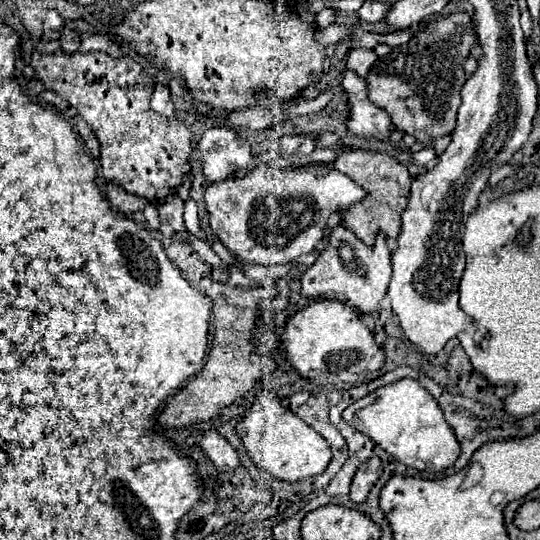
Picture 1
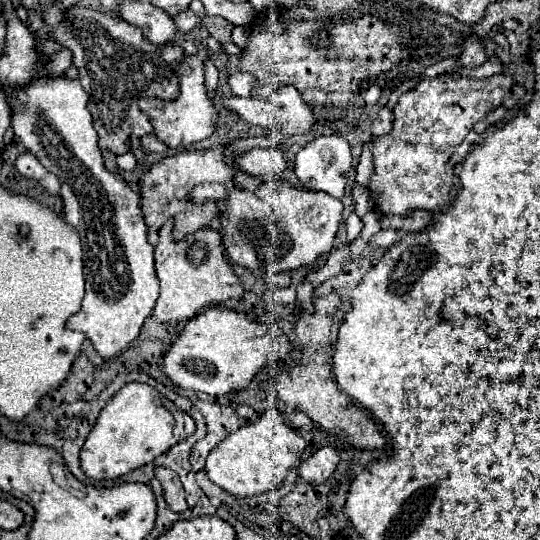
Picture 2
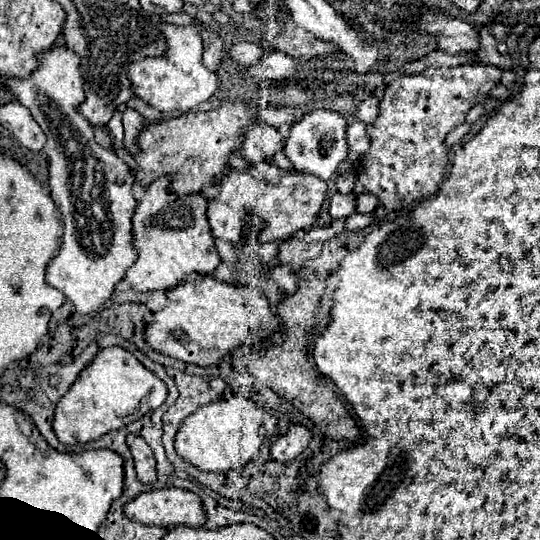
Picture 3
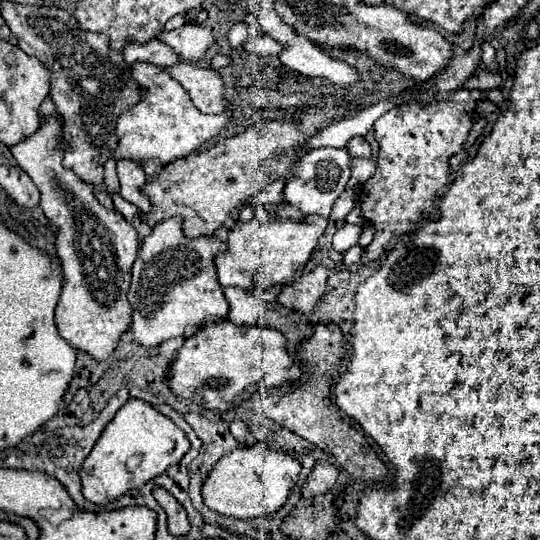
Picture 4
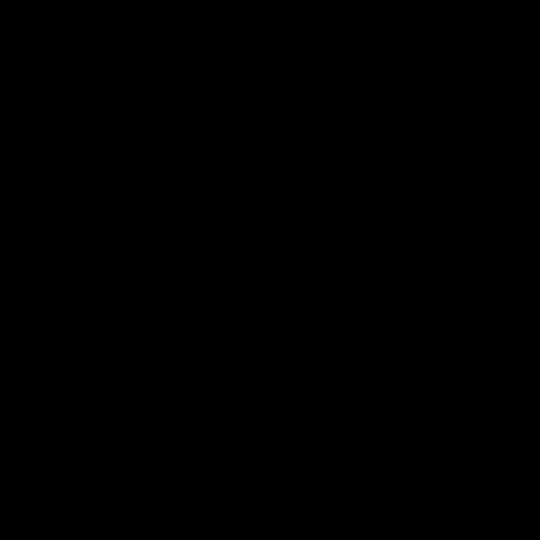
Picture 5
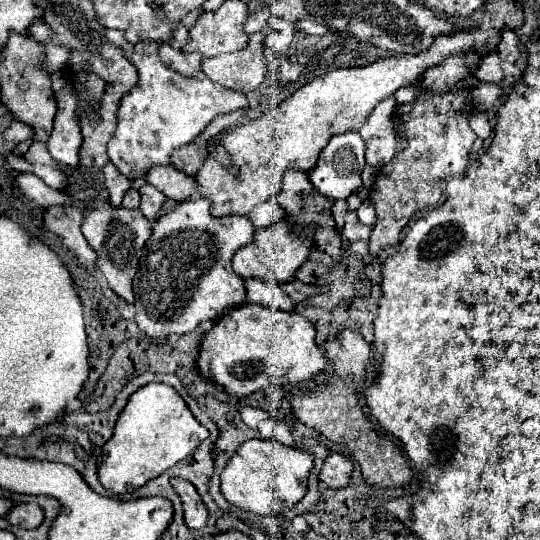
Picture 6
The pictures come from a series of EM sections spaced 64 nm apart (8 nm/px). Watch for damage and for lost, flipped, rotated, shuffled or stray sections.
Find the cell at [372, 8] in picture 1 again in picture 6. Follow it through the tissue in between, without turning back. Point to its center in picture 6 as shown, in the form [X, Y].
[218, 33]

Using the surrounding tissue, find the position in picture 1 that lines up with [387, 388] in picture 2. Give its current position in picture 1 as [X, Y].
[150, 373]

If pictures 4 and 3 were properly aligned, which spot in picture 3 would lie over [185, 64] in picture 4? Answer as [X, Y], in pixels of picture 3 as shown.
[198, 18]

